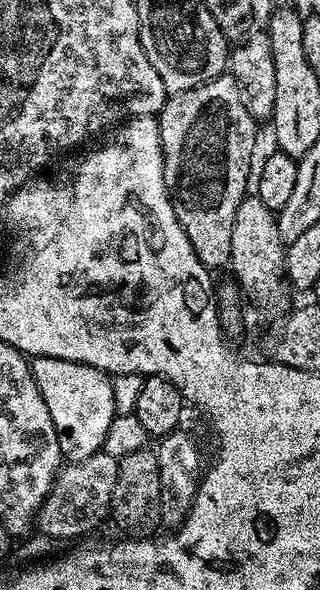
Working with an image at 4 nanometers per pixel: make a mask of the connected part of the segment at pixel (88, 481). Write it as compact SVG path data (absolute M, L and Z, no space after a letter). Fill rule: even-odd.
M100 450L79 463L66 463L54 478L48 497L37 513L36 527L43 531L41 534L51 535L54 539L70 539L73 535L86 535L102 522L107 522L112 489L116 489L118 460L118 457Z

